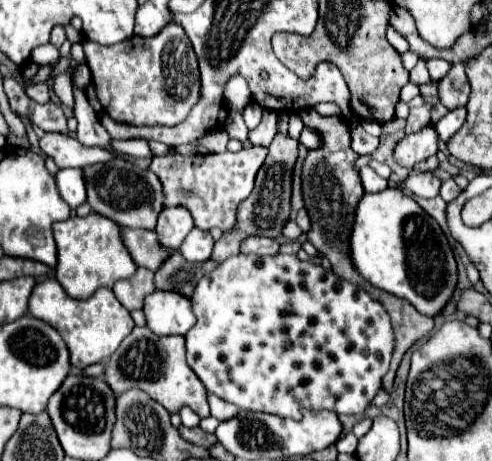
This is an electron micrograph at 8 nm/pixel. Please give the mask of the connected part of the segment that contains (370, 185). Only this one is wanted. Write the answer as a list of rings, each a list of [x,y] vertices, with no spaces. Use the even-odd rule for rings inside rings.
[[[362,167],[360,177],[362,177],[362,185],[368,193],[376,193],[376,191],[382,191],[388,187],[388,181],[382,179],[380,175],[376,175],[370,167]]]

